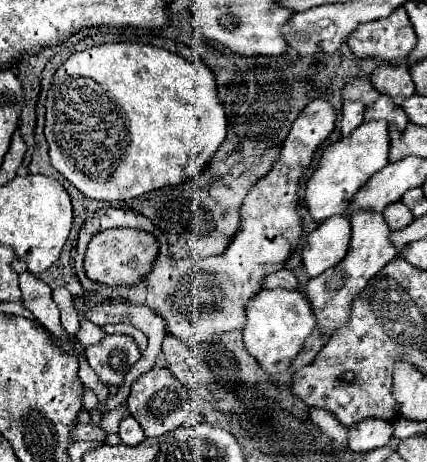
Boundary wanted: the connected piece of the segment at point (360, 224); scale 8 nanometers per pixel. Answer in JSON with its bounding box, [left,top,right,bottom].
[305,211,395,337]

